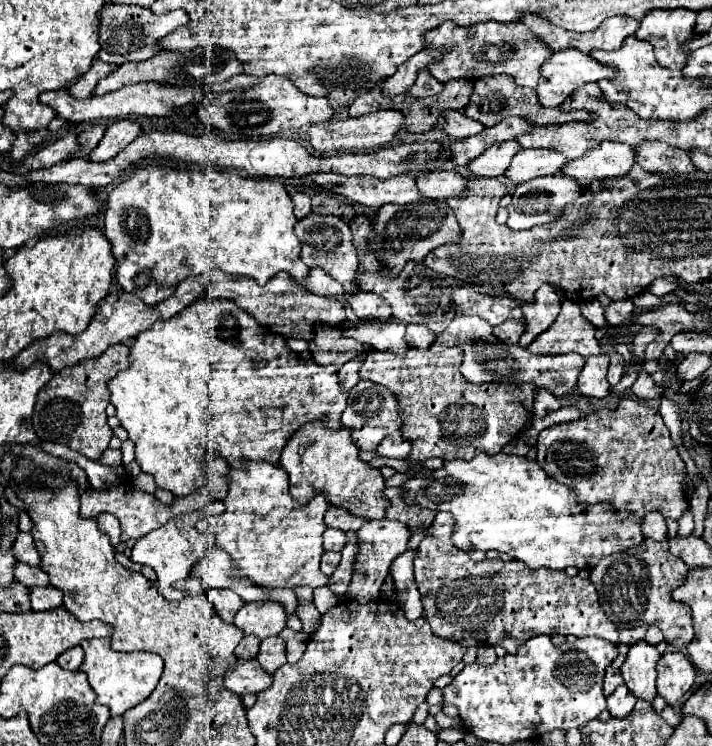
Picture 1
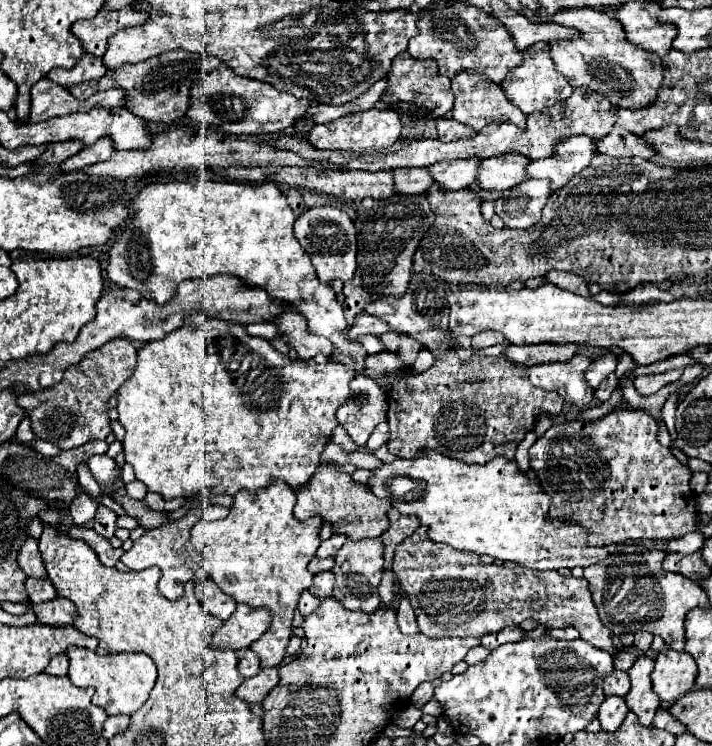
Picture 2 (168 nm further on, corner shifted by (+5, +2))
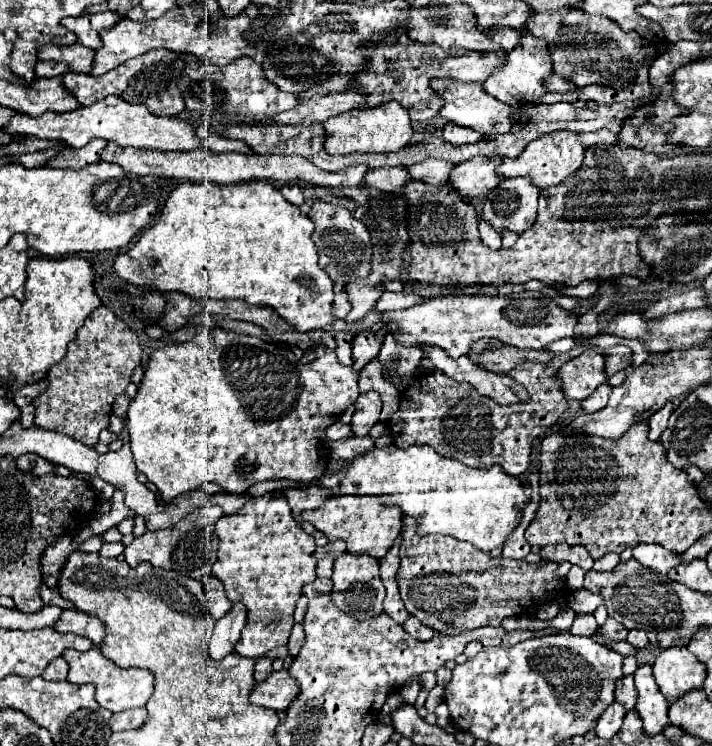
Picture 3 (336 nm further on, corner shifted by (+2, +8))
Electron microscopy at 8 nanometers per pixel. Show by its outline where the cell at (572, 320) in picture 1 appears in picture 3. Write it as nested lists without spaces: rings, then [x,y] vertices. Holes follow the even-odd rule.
[[[500,346],[494,350],[486,350],[480,358],[478,364],[482,364],[486,370],[492,372],[510,372],[518,362],[550,362],[554,358],[554,352],[550,350],[532,350],[532,348],[514,348],[514,346]]]

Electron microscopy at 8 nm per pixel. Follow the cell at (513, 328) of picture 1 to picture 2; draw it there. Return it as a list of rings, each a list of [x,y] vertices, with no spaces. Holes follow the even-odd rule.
[[[483,332],[483,334],[477,334],[477,336],[473,336],[473,340],[471,340],[471,346],[473,346],[475,350],[479,350],[479,348],[487,348],[487,346],[503,344],[503,342],[505,342],[505,338],[503,338],[501,334],[497,334],[497,332]]]

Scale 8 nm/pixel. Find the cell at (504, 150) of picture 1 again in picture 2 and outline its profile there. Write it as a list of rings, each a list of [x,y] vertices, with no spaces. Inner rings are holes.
[[[479,158],[435,162],[433,166],[429,166],[429,174],[445,190],[461,190],[461,188],[469,188],[477,178],[479,162],[481,162]]]

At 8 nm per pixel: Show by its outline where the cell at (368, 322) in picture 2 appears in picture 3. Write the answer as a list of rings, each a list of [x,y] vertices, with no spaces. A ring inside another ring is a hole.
[[[380,328],[376,332],[370,332],[370,330],[362,330],[360,334],[356,334],[354,342],[352,342],[352,356],[354,356],[354,366],[358,370],[362,370],[362,366],[376,358],[378,352],[380,352],[380,346],[382,346],[382,340],[384,340],[384,334],[386,330]]]

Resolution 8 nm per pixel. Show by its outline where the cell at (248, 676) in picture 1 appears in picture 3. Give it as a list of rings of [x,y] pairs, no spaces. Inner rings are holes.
[[[286,670],[272,672],[266,680],[254,684],[254,688],[250,690],[250,702],[272,710],[286,710],[294,700],[296,690],[296,682]]]

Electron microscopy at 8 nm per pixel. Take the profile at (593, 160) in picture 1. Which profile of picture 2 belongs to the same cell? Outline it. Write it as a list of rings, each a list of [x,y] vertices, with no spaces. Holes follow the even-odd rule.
[[[573,136],[557,142],[553,156],[545,160],[531,160],[527,166],[529,178],[547,178],[551,190],[565,186],[577,172],[589,166],[591,158],[597,154],[595,142],[587,136]]]

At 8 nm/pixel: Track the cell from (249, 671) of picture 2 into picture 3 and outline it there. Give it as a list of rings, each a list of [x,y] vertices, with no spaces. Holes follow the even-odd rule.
[[[262,656],[256,660],[256,666],[254,666],[254,678],[256,680],[264,680],[268,674],[272,672],[272,660]]]

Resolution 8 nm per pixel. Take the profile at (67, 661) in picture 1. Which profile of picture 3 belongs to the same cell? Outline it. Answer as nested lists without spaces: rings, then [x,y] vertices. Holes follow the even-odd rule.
[[[58,656],[48,664],[42,678],[44,680],[66,680],[66,674],[68,674],[68,664],[66,664],[66,660],[62,656]]]

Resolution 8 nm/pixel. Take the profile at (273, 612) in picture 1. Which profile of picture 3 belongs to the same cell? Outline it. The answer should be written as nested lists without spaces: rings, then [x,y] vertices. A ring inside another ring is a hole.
[[[236,602],[230,608],[230,612],[216,622],[216,628],[214,628],[216,642],[210,642],[210,656],[214,660],[222,660],[226,654],[234,650],[236,640],[240,640],[240,632],[246,626],[246,620],[248,620],[248,612],[244,604]]]

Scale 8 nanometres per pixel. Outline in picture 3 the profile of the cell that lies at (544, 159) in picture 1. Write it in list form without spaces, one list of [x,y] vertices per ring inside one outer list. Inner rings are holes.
[[[476,156],[472,160],[460,162],[450,176],[450,184],[460,192],[464,198],[484,198],[490,190],[494,190],[504,176],[496,170],[500,166],[500,156]]]

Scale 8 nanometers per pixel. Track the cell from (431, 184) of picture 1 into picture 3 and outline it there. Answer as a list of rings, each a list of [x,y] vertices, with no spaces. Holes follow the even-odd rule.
[[[394,166],[394,168],[376,168],[370,170],[366,176],[366,186],[378,188],[382,192],[400,192],[410,182],[410,172],[406,166]]]

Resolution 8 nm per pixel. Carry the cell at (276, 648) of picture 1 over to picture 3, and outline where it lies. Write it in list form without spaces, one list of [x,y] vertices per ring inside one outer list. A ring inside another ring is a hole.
[[[266,492],[260,498],[250,498],[236,514],[222,516],[216,524],[218,534],[218,560],[214,564],[214,576],[218,576],[224,584],[226,596],[232,602],[242,602],[248,608],[248,624],[242,630],[242,638],[238,640],[234,652],[248,658],[260,658],[276,646],[288,644],[292,632],[292,612],[296,600],[302,594],[302,586],[316,580],[316,542],[314,536],[306,534],[302,526],[296,522],[288,500],[282,492]]]

